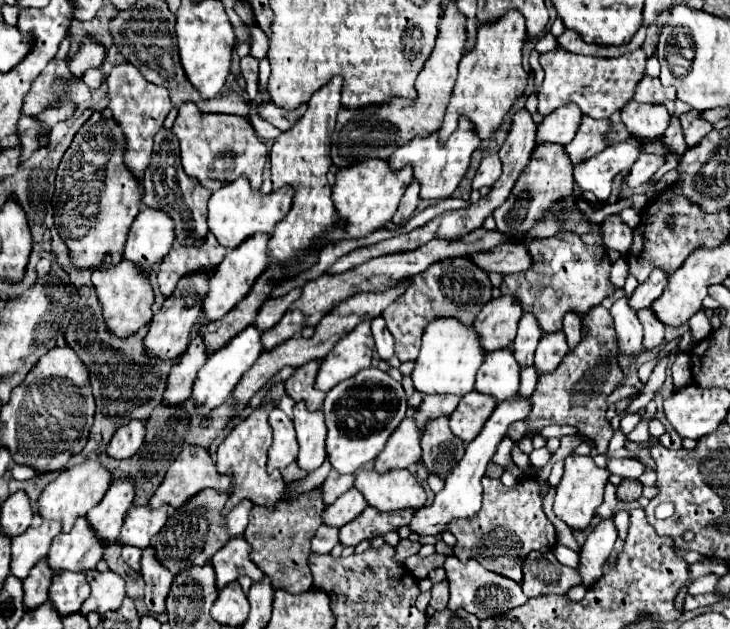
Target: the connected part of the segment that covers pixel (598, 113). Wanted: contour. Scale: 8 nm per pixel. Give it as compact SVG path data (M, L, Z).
M557 47L555 51L541 55L539 61L545 71L545 81L537 93L539 113L543 117L567 103L575 103L583 115L589 115L593 119L609 119L615 111L621 111L621 107L629 103L629 99L633 99L635 87L643 77L647 57L641 49L625 53L617 59L599 59L575 55Z

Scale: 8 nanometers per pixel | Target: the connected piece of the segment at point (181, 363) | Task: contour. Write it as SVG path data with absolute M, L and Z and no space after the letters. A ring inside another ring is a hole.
M195 337L189 343L189 349L185 351L185 355L181 355L179 361L173 365L173 369L167 377L167 387L165 387L161 403L167 407L175 407L175 405L181 405L183 401L187 401L191 397L193 379L195 379L197 371L205 365L205 361L207 361L205 345L203 345L201 337Z

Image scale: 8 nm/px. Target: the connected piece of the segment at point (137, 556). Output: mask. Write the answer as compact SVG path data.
M123 547L123 561L135 573L141 573L141 555L143 555L143 551L137 551L137 547Z

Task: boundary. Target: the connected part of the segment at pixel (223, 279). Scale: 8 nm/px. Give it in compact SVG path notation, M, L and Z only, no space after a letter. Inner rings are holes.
M265 233L253 235L253 239L247 239L241 247L229 251L225 255L223 263L211 273L207 299L201 305L205 321L221 319L225 313L229 313L251 291L255 279L265 271L265 265L267 265L267 241L269 241L269 237Z

